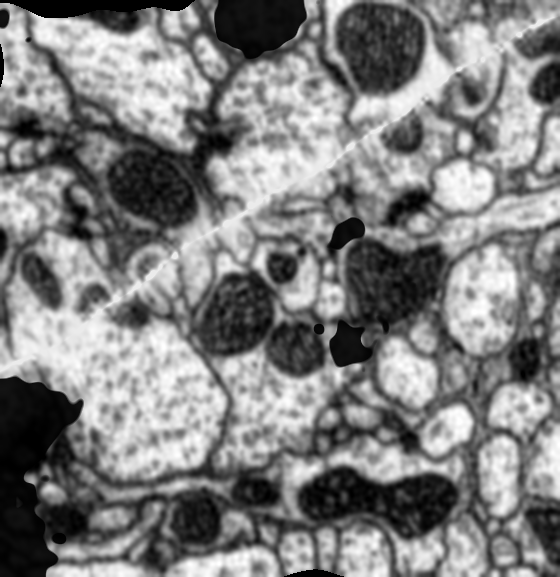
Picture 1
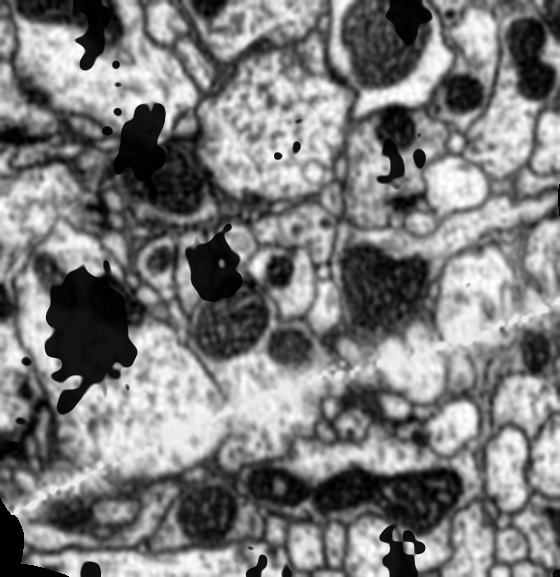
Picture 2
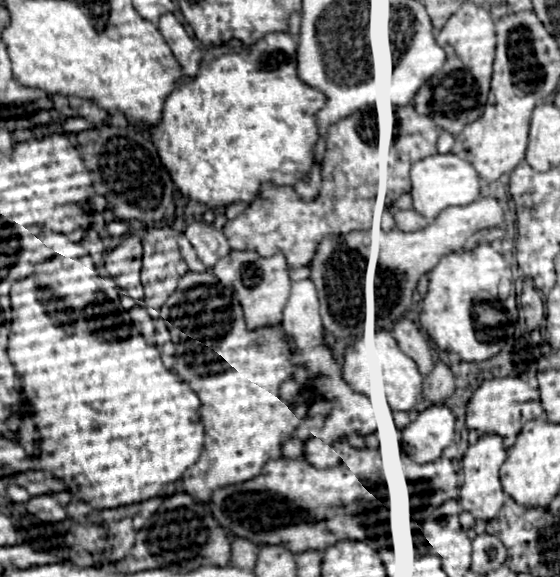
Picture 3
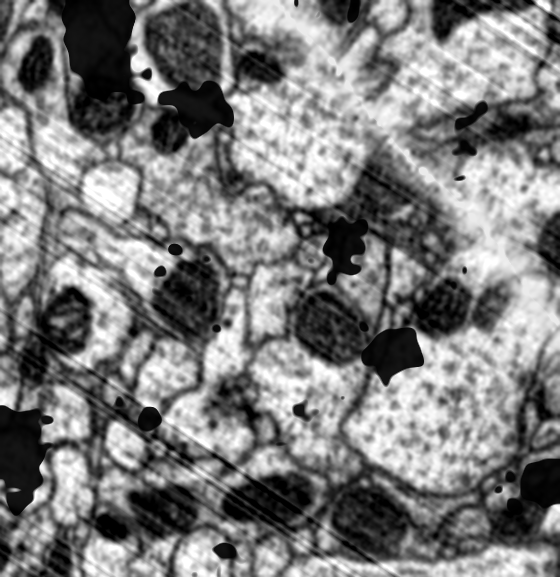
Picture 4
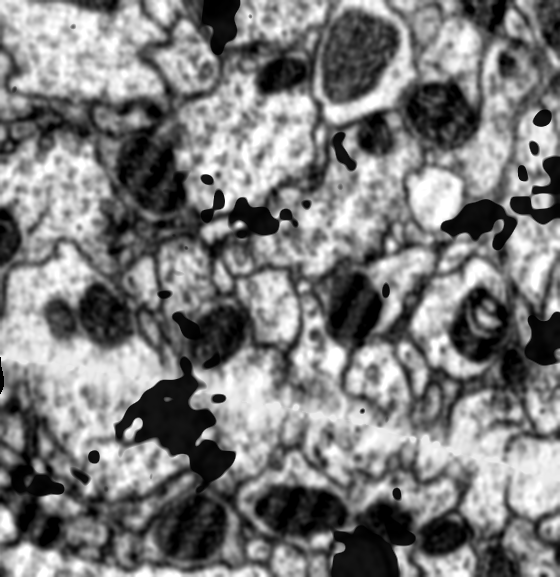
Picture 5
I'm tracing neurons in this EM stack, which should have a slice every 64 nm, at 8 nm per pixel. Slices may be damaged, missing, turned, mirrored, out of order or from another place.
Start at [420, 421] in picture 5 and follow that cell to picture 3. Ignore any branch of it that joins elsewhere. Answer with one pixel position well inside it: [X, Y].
[439, 386]

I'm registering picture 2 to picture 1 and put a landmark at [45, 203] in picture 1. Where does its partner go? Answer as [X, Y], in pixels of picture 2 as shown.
[34, 211]

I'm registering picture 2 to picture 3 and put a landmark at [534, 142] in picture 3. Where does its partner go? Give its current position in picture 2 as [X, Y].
[537, 145]

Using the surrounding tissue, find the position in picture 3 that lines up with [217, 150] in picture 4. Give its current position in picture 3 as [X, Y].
[320, 146]

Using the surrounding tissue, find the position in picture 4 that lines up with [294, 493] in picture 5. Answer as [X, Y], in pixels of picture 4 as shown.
[267, 486]

